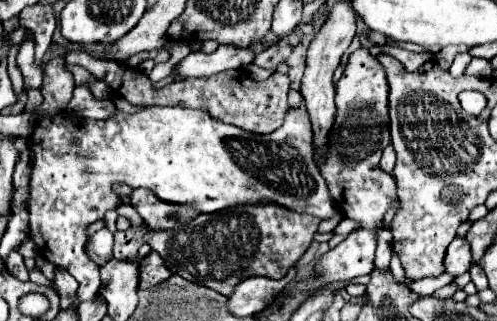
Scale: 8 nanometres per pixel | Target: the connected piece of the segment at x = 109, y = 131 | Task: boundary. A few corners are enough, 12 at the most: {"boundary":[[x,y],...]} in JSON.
{"boundary":[[305,106],[203,110],[36,121],[29,238],[93,300],[111,184],[213,214],[331,218]]}

